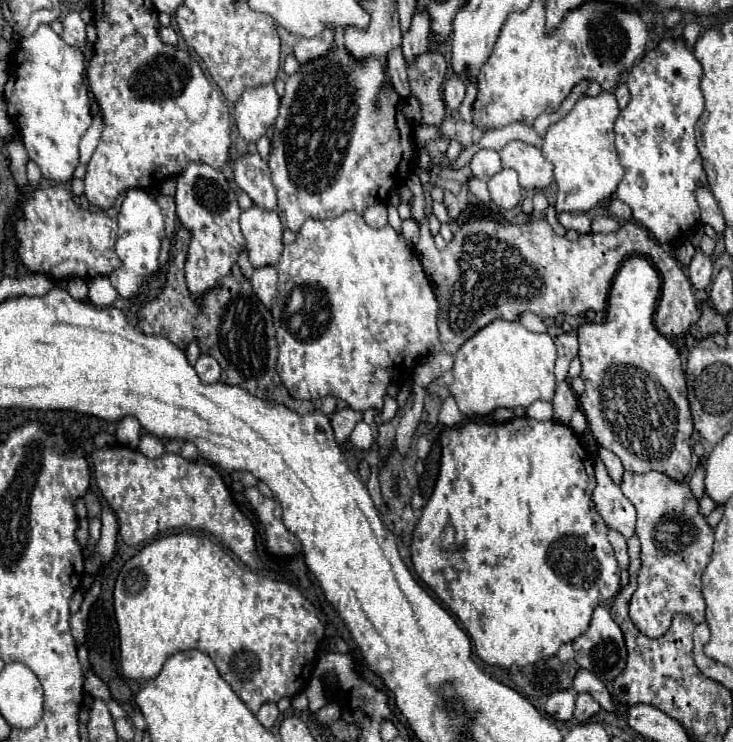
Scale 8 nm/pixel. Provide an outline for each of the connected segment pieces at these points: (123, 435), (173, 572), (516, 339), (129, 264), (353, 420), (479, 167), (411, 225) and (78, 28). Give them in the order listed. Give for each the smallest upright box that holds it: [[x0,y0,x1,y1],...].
[[115,417,141,449],[113,533,323,713],[449,319,557,415],[109,189,165,301],[331,409,363,443],[471,149,501,181],[403,219,419,247],[61,11,87,49]]

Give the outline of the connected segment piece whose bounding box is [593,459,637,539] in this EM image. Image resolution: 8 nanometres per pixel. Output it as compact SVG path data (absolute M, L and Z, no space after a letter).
M595 459L595 477L597 487L593 491L593 501L597 505L599 515L609 527L617 529L625 539L633 537L637 511L633 503L621 493L621 487L611 481L601 459Z

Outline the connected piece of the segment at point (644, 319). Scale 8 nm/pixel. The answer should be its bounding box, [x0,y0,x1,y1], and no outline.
[577,255,693,479]

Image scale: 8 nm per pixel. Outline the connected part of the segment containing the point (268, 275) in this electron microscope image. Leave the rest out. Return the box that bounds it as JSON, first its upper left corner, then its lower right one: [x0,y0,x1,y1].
[251,265,277,307]

